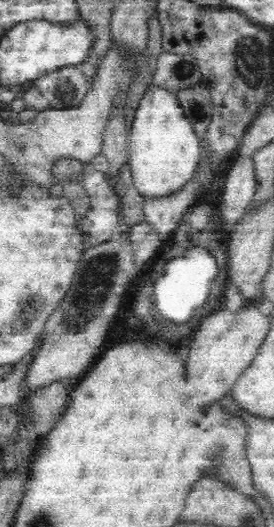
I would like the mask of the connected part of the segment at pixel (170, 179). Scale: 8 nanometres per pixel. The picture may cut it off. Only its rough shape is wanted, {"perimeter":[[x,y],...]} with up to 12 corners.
{"perimeter":[[146,87],[127,132],[136,188],[173,193],[198,163],[176,92]]}

